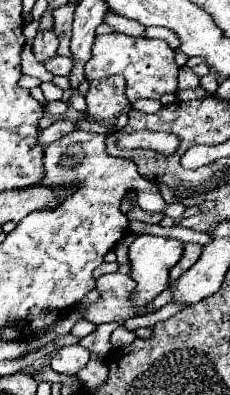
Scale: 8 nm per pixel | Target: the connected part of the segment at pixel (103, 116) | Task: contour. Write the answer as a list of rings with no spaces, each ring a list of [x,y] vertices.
[[[121,76],[93,80],[85,100],[87,100],[85,110],[87,120],[95,122],[111,120],[129,106],[129,100],[125,96],[125,80]]]

